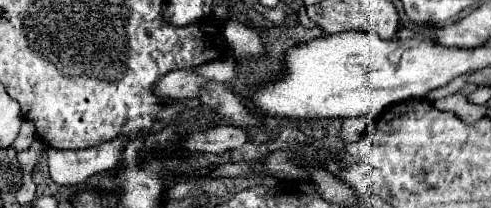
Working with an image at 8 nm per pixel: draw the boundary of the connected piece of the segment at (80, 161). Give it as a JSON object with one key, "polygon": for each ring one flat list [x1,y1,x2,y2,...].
{"polygon":[[119,136,97,148,61,152,51,150,51,180,57,184,81,184,97,172,115,170,121,162,123,146,131,136]]}

